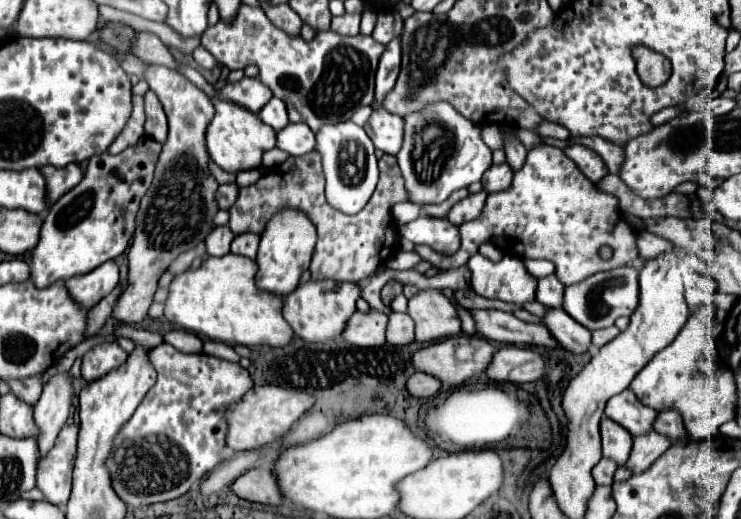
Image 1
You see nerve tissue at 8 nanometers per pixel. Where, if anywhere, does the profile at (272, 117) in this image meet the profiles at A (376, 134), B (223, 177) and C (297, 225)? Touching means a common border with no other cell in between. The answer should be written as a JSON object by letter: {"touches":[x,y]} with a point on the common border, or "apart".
{"A":"apart","B":"apart","C":"apart"}

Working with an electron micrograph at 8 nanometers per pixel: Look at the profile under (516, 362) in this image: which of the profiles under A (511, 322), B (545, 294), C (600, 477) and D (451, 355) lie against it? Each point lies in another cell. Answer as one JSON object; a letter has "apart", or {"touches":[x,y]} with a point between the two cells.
{"A":{"touches":[520,346]},"B":"apart","C":"apart","D":{"touches":[488,363]}}

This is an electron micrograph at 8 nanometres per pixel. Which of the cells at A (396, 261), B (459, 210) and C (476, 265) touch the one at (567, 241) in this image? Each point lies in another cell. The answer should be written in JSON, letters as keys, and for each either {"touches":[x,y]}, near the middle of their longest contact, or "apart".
{"A":{"touches":[417,255]},"B":{"touches":[478,215]},"C":{"touches":[514,256]}}

